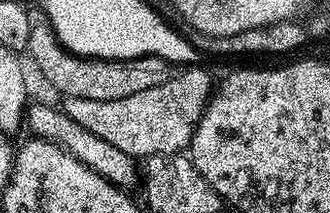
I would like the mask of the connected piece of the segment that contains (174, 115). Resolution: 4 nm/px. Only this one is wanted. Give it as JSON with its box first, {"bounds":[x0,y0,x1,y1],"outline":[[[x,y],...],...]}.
{"bounds":[62,67,214,159],"outline":[[[188,67],[181,77],[169,76],[166,83],[158,87],[146,87],[138,95],[126,95],[126,99],[78,99],[64,97],[62,110],[70,119],[106,140],[126,155],[137,159],[164,157],[167,153],[183,154],[192,144],[196,125],[214,93],[214,81],[201,67]]]}

